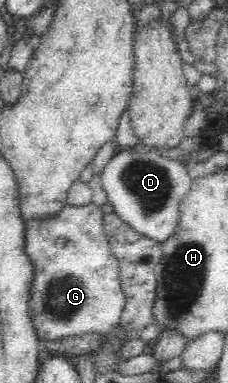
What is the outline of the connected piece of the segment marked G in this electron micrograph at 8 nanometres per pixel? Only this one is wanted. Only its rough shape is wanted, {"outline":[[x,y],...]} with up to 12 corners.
{"outline":[[102,208],[25,223],[40,341],[108,337],[126,296]]}

